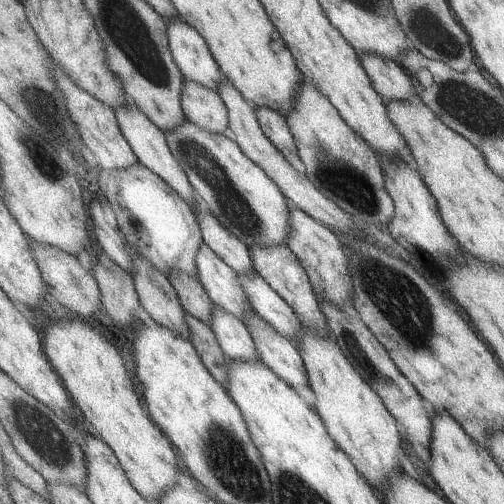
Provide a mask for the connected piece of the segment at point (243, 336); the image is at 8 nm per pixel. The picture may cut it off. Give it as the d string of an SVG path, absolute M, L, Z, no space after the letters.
M214 305L209 327L228 361L258 361L247 326L236 315Z

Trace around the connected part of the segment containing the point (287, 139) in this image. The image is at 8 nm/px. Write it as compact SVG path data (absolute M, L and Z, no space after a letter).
M255 107L255 113L262 132L279 151L291 150L297 154L296 143L287 127L285 116L268 107Z

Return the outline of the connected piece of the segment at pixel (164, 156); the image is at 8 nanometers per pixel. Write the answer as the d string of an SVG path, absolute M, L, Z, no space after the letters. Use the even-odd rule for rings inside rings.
M120 105L113 111L115 112L120 132L128 141L137 160L146 166L146 168L155 172L162 180L165 180L166 184L169 184L170 188L178 192L193 210L193 206L196 203L200 203L200 200L197 198L196 194L194 194L194 190L187 179L185 170L178 164L178 161L170 152L163 130L157 127L137 106L126 105L123 107Z

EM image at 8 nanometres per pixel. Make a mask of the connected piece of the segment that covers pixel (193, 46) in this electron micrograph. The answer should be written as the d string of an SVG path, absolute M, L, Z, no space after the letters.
M179 17L168 19L166 26L170 54L183 78L217 92L223 76L204 38Z

